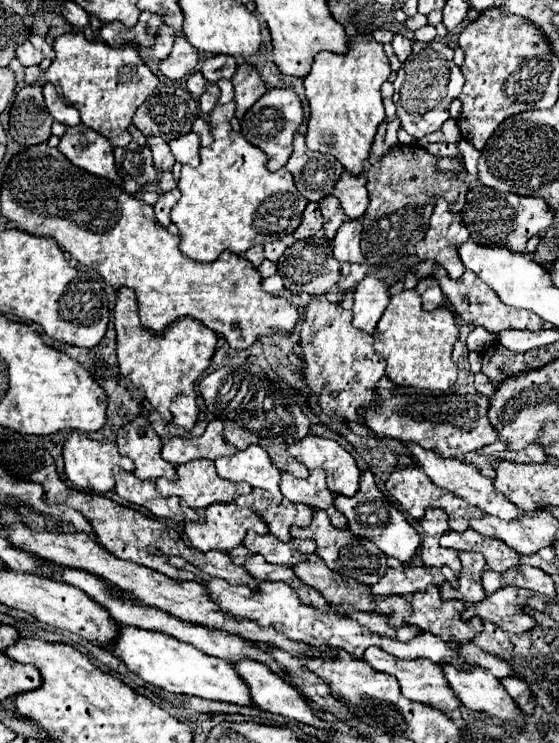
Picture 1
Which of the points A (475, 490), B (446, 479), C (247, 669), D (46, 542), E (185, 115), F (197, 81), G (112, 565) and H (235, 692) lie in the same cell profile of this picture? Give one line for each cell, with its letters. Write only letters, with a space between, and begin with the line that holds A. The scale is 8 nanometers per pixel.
A B
C
D G
E
F
H

